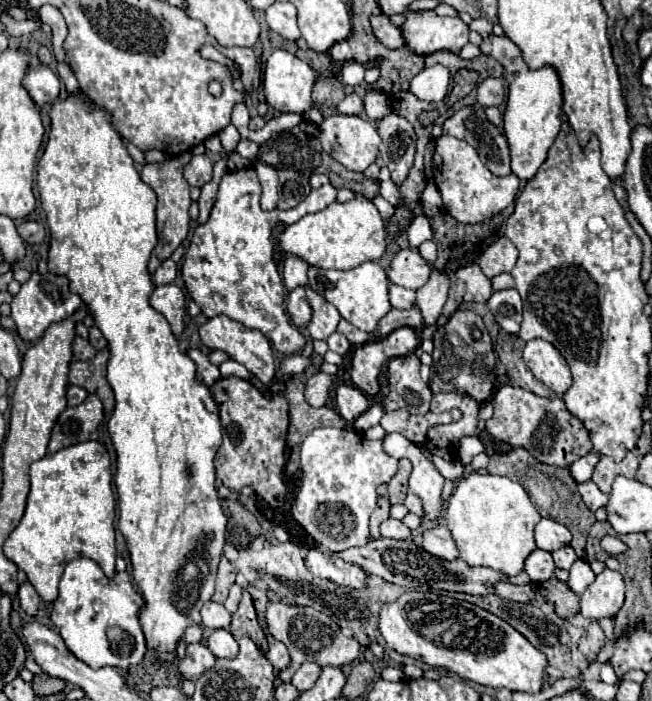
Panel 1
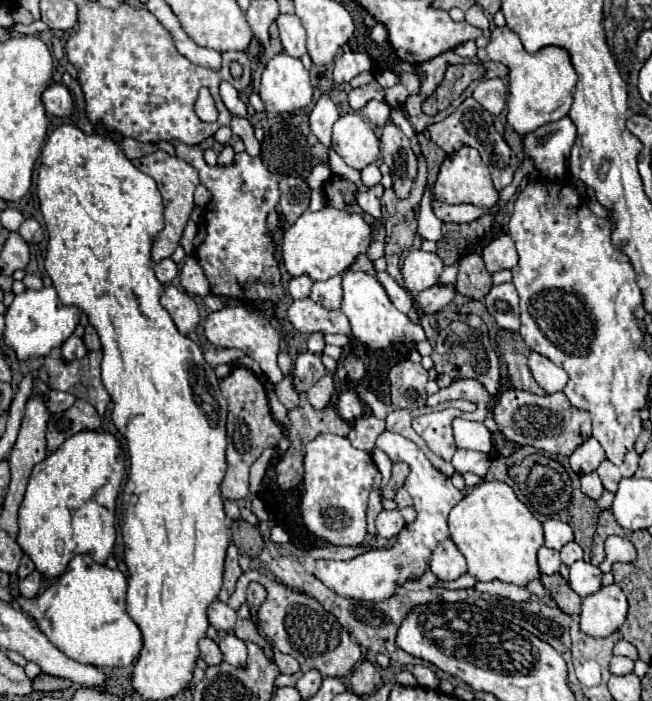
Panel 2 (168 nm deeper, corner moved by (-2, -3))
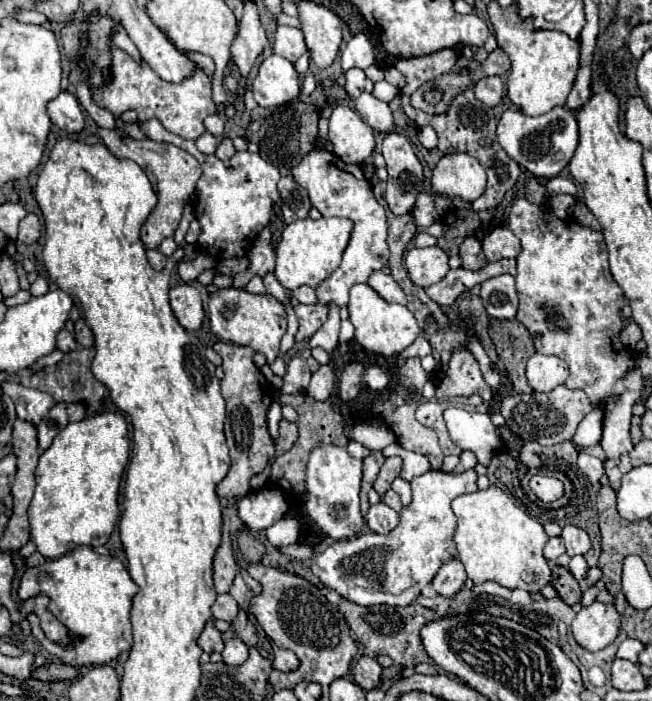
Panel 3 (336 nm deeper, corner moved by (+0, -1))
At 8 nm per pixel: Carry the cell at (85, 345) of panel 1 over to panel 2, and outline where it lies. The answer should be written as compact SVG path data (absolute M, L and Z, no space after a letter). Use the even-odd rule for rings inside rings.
M69 336L69 338L63 342L61 350L63 350L63 358L65 358L65 360L81 360L81 358L85 358L85 354L89 352L87 346L83 344L83 340L77 338L77 336Z

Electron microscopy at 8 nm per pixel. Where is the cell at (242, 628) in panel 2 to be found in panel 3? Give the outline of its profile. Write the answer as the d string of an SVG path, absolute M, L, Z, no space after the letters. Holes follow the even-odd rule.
M241 610L241 612L237 614L237 618L233 620L233 630L235 630L235 634L237 634L247 646L257 645L257 630L255 630L255 626L251 624L251 620L247 618L247 614L245 614L243 610Z

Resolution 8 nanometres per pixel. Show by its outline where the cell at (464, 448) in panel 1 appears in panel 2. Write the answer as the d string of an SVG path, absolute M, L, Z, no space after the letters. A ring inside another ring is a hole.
M457 418L453 422L453 436L455 436L457 448L477 450L477 452L491 450L491 434L483 426L483 422L469 422L469 420Z

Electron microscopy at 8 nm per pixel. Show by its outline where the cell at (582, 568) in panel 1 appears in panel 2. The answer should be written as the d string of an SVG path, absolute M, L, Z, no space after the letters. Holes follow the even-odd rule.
M579 560L571 566L571 576L569 576L569 586L581 596L589 596L601 588L601 576L603 572L597 566L591 566L585 560Z

